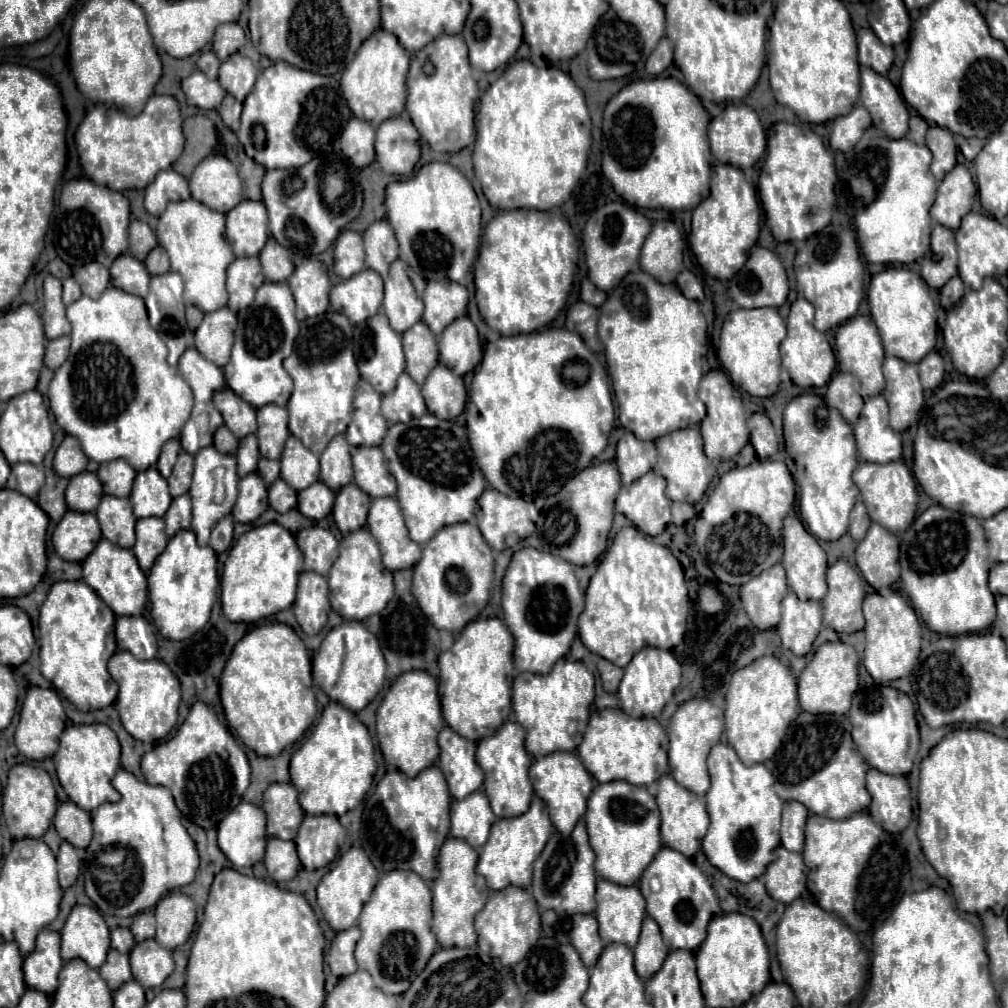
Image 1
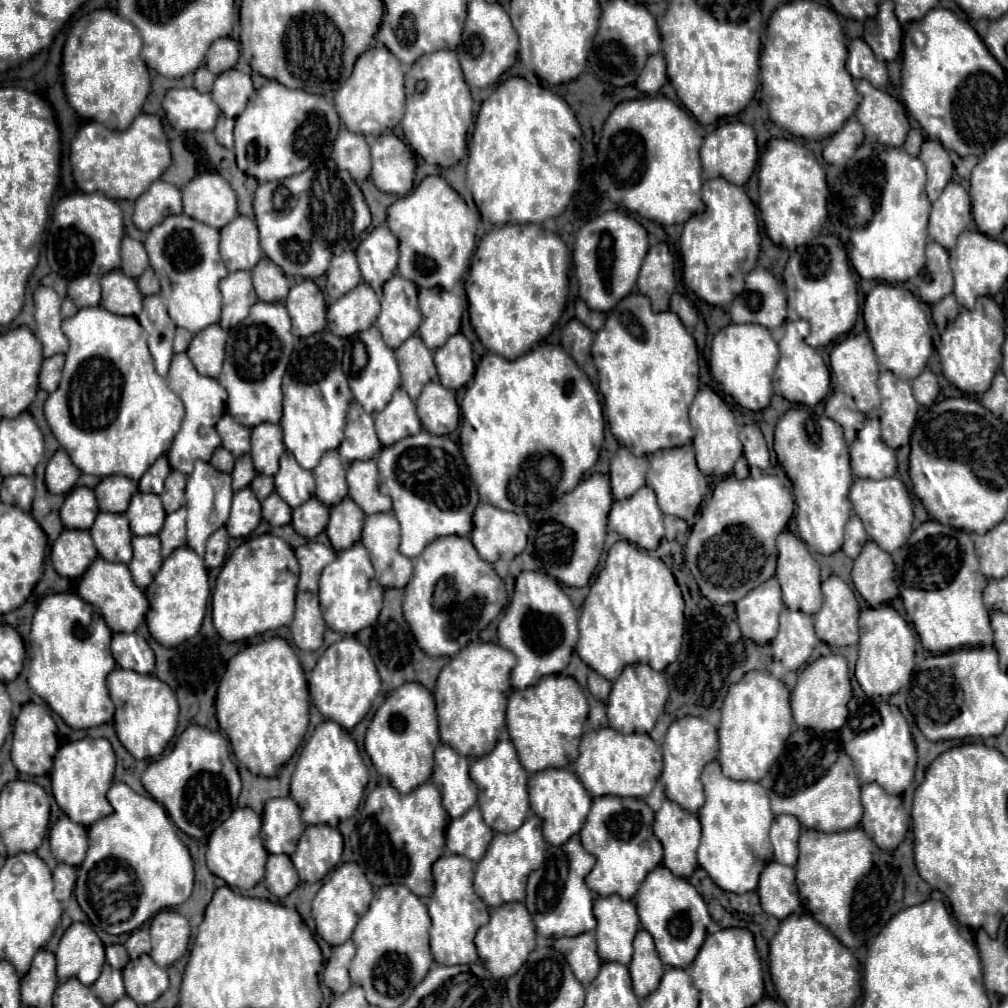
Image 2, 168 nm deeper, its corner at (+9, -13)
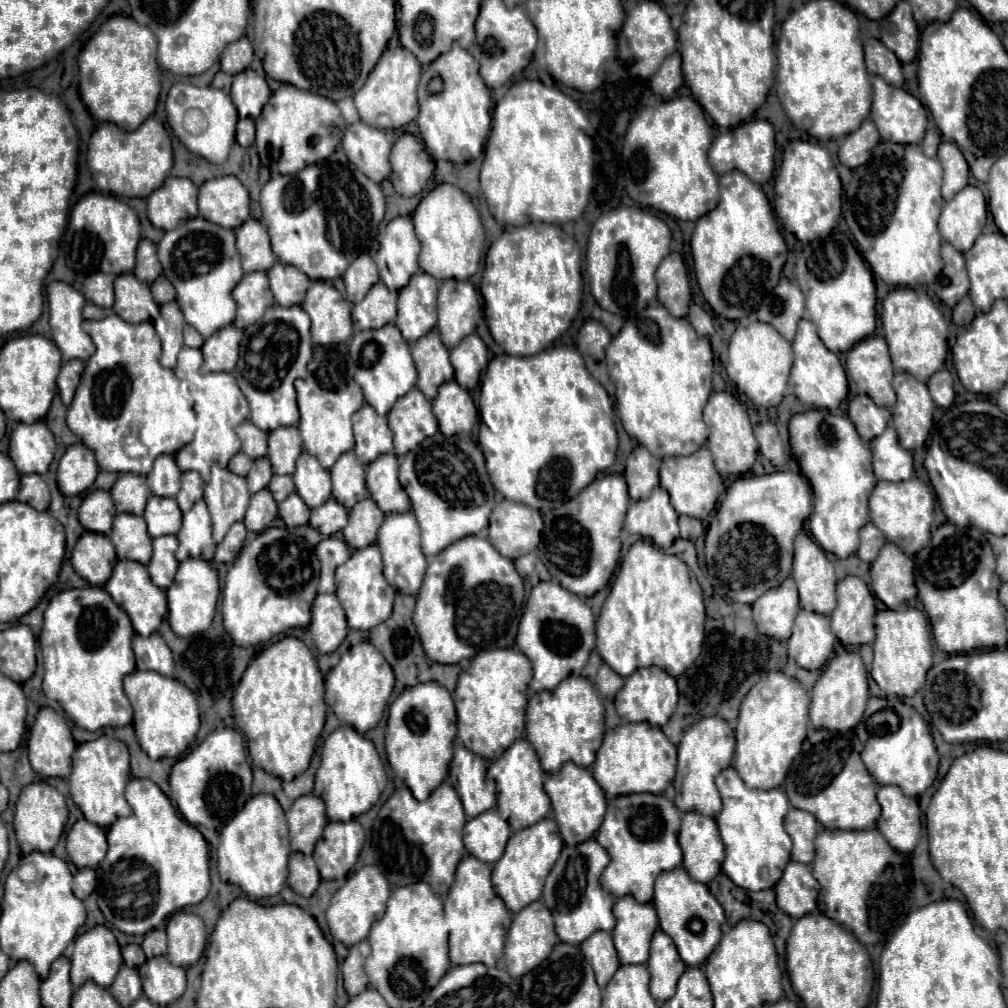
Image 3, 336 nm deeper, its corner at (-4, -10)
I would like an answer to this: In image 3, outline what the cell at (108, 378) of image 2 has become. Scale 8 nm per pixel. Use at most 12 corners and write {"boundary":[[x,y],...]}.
{"boundary":[[84,320],[66,424],[100,470],[146,476],[196,430],[152,322]]}

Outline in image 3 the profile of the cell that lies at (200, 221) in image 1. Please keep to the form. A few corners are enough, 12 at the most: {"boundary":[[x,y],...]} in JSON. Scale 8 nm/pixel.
{"boundary":[[196,216],[158,242],[186,322],[234,322],[234,230]]}

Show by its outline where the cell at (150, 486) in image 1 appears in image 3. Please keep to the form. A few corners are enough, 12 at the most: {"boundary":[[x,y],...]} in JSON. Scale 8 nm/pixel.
{"boundary":[[150,496],[144,510],[152,538],[176,534],[182,512],[174,498]]}

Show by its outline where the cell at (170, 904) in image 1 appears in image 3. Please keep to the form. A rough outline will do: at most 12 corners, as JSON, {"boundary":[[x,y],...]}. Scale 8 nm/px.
{"boundary":[[174,912],[166,924],[168,960],[198,962],[206,946],[200,916]]}

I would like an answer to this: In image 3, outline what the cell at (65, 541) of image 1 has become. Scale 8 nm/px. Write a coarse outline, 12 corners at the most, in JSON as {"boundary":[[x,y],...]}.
{"boundary":[[84,532],[70,562],[80,578],[104,586],[116,564],[108,536]]}

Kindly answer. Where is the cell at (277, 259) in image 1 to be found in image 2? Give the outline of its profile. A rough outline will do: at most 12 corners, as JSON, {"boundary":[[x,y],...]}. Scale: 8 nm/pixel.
{"boundary":[[267,257],[251,275],[259,301],[283,301],[291,281]]}

